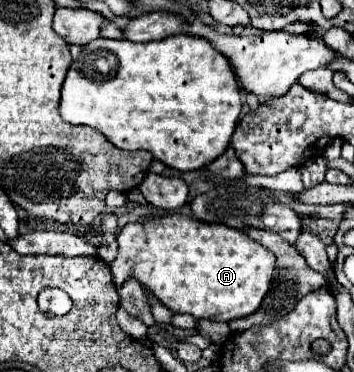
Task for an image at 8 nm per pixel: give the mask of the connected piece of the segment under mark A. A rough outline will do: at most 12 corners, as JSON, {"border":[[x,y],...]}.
{"border":[[128,223],[110,271],[174,313],[260,307],[276,257],[240,229]]}

